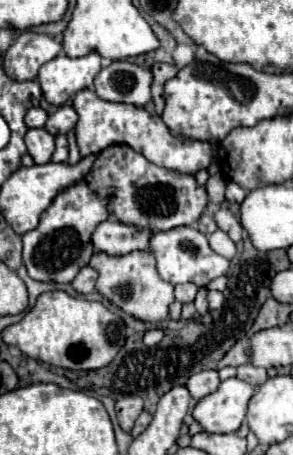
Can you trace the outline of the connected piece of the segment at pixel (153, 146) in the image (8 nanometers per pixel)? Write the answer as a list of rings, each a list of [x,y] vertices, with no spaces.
[[[90,89],[78,91],[72,101],[72,107],[80,117],[74,131],[76,131],[76,143],[80,147],[82,157],[96,155],[102,149],[116,145],[116,143],[126,143],[134,151],[142,153],[154,165],[160,165],[160,167],[166,167],[178,173],[194,175],[196,171],[206,169],[216,155],[216,147],[206,141],[172,137],[168,127],[160,119],[160,115],[152,113],[146,107],[128,107],[128,103],[108,103]]]

